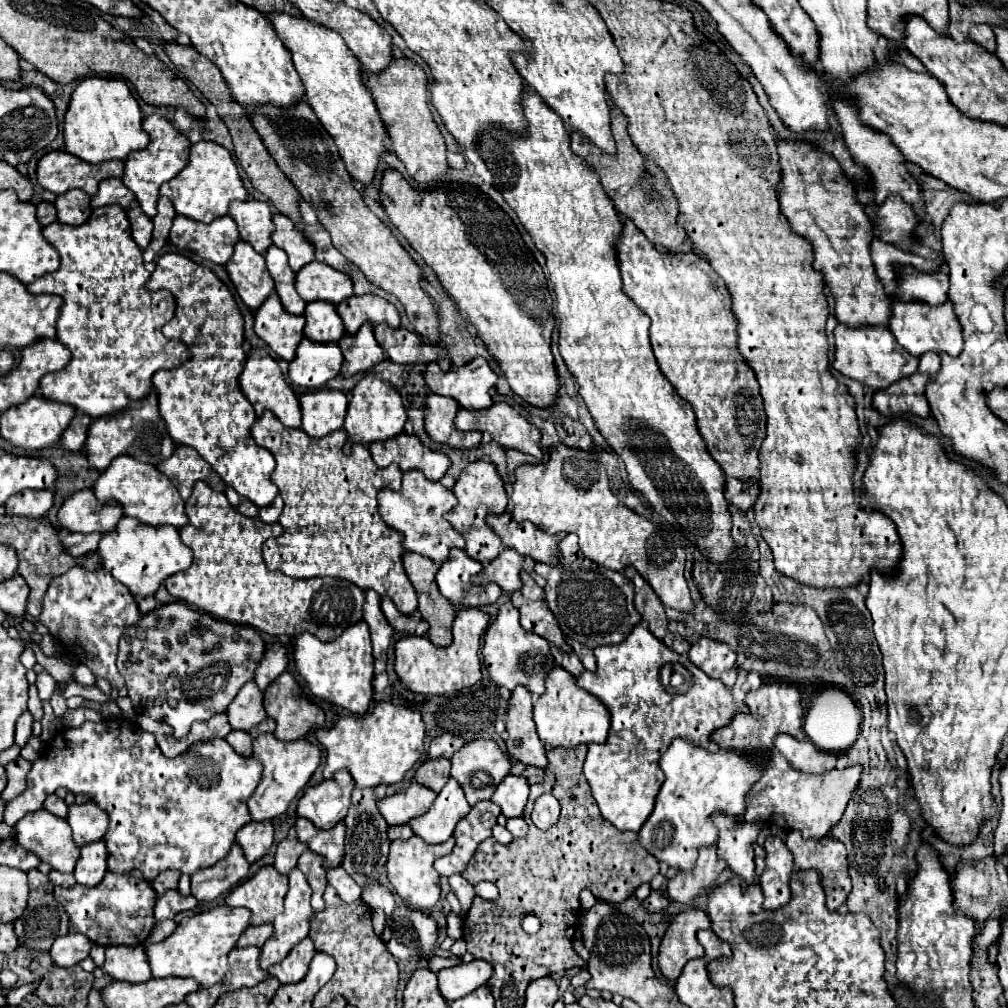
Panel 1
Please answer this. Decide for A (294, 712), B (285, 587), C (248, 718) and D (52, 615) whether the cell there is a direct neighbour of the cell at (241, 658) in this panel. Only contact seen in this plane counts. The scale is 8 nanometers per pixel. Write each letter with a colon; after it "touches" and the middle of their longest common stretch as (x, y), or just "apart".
A: apart
B: touches (220, 618)
C: touches (237, 693)
D: touches (118, 650)

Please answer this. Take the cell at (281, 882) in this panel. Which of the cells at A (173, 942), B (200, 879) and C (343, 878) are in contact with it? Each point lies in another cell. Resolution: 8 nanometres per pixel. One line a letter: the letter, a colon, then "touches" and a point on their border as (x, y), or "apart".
A: touches (239, 907)
B: touches (235, 887)
C: apart

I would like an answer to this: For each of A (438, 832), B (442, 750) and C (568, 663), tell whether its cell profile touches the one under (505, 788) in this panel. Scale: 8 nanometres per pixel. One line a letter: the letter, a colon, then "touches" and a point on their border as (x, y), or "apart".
A: apart
B: apart
C: apart

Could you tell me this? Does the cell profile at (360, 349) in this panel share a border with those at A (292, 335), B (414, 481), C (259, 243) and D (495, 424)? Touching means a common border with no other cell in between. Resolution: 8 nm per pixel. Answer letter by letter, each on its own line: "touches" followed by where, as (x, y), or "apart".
A: apart
B: apart
C: apart
D: apart

